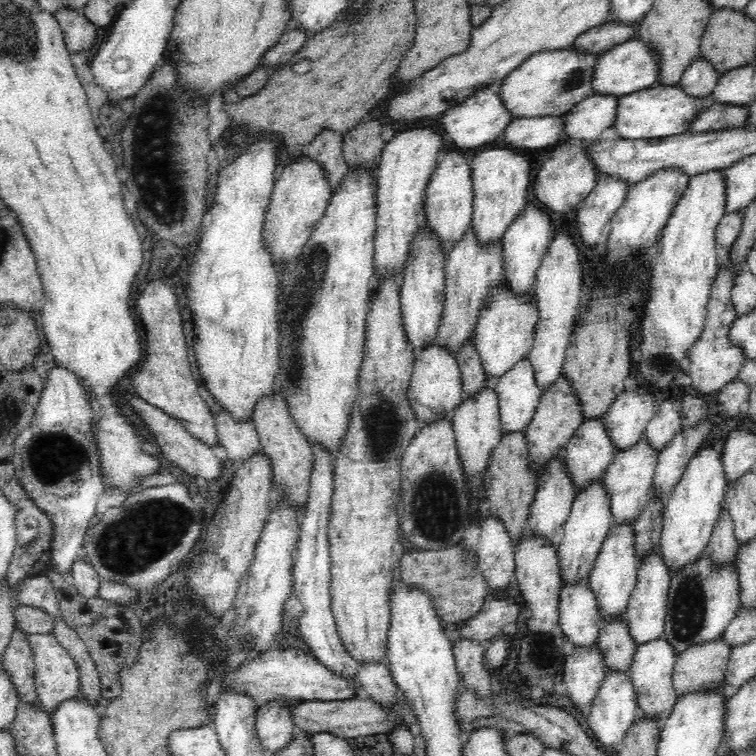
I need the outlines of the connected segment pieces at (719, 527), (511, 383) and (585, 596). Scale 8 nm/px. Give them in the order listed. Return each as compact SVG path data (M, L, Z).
M722 507L714 522L711 537L705 551L710 553L710 559L719 565L736 557L739 542L734 535L735 524L732 515Z
M522 357L496 378L498 406L502 434L504 432L526 432L542 394L538 387L530 357Z
M589 577L561 581L558 610L559 625L571 646L590 646L598 640L604 619Z

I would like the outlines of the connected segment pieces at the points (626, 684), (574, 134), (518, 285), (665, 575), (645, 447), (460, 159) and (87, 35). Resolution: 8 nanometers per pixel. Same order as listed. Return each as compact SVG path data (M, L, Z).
M605 670L602 686L592 700L592 708L589 708L587 723L594 732L595 738L604 745L608 751L619 748L621 740L626 734L626 729L634 724L634 720L642 715L642 708L638 706L636 690L633 686L631 670Z
M598 91L577 102L564 114L568 138L597 140L603 130L614 125L618 102L620 97Z
M528 202L519 210L518 216L510 222L504 236L504 277L508 279L508 285L517 292L517 296L524 296L526 292L534 290L535 276L543 252L547 244L551 242L552 214L546 210L541 202Z
M660 546L648 549L647 553L639 560L637 581L631 590L627 609L624 612L624 617L628 619L628 625L630 625L632 637L637 644L663 636L671 573Z
M645 435L636 444L630 444L615 451L603 477L608 495L610 495L613 524L624 519L633 522L636 515L639 515L640 509L645 507L650 487L653 486L653 476L659 454L660 451L650 443Z
M444 148L444 156L440 156L426 186L423 212L429 216L431 230L437 232L442 239L444 253L447 254L451 246L468 230L474 212L473 168L468 164L468 158L462 149Z
M61 6L55 13L70 52L87 51L98 40L98 27L92 24L82 10Z

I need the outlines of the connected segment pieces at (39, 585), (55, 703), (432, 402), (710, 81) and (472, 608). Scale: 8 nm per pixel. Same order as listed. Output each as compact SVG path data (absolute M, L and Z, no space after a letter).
M46 575L36 576L22 582L20 588L12 592L12 597L19 604L34 606L50 614L56 615L60 611L59 596Z
M34 634L29 637L36 662L35 687L38 701L51 713L63 703L74 701L81 694L81 675L76 660L69 654L54 634Z
M436 338L428 341L415 359L408 390L408 399L418 419L426 422L440 415L448 415L452 419L453 408L462 397L466 397L466 393L462 390L462 373L458 366L457 355L448 347L440 345L440 341Z
M698 56L686 66L679 82L690 95L705 95L713 92L720 77L718 67L710 59Z
M461 543L438 550L412 550L404 553L397 570L402 581L418 583L434 595L442 621L450 624L458 624L476 616L490 593L488 581L478 565L476 552Z

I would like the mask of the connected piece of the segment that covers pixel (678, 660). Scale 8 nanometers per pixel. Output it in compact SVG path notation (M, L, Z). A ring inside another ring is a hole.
M722 635L702 644L690 644L675 654L672 685L677 695L686 691L722 688L731 647Z

